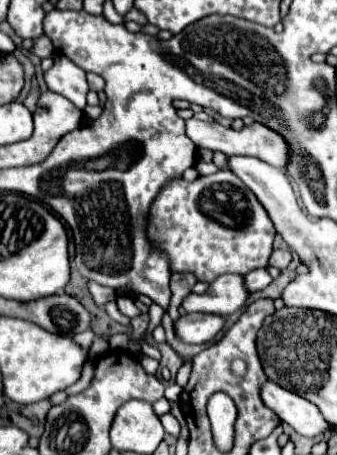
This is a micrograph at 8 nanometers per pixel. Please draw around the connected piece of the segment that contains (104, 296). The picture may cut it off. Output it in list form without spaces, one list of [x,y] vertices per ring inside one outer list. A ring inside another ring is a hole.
[[[89,282],[88,289],[95,303],[100,306],[115,299],[117,296],[115,290],[101,286],[95,282]]]

